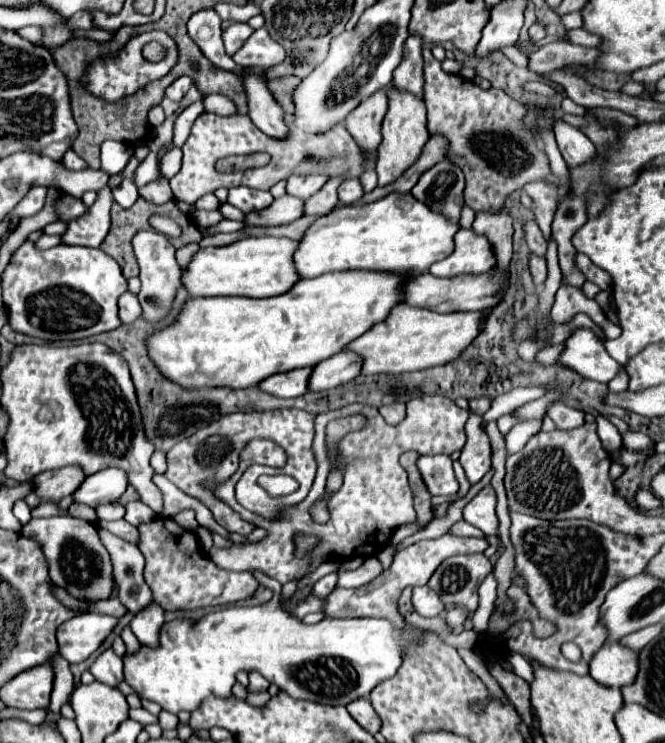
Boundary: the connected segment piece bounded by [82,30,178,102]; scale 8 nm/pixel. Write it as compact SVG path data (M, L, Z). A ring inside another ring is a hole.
M160 30L152 31L151 36L150 32L146 32L133 37L132 40L126 44L126 48L124 48L120 54L116 54L112 60L98 60L98 62L90 64L90 68L86 70L86 76L82 78L82 82L86 84L86 88L88 88L92 94L104 98L106 102L116 102L116 100L120 100L122 96L128 96L128 94L140 90L140 86L144 86L144 84L148 84L148 82L152 82L152 80L156 80L156 78L162 78L162 76L176 64L176 58L178 58L176 44L172 44L172 38L168 38L166 32ZM148 42L158 42L158 44L162 44L166 56L164 56L162 60L158 60L158 62L146 60L146 58L142 56L142 48L144 48Z

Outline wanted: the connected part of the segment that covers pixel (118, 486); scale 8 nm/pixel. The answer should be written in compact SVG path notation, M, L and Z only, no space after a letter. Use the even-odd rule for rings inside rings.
M106 468L92 476L86 476L72 496L74 496L74 502L96 508L118 500L124 494L126 486L128 486L128 480L122 470Z

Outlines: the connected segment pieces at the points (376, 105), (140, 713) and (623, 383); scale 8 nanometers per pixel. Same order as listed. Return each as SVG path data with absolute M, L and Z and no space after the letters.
M376 90L368 98L364 98L364 102L360 102L360 106L356 106L346 118L348 132L354 136L358 146L362 146L362 150L366 150L372 158L382 138L380 122L386 114L386 104L388 104L388 100L380 96L384 96L384 90Z
M143 707L136 709L130 708L129 718L136 720L136 722L140 722L142 726L146 726L146 724L156 724L156 722L158 722L158 718L156 718L156 716L152 716L152 714Z
M624 367L621 368L619 374L608 383L610 392L618 393L628 388L629 376Z

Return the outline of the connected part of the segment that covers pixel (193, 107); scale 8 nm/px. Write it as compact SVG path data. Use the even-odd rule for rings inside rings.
M198 100L198 102L190 104L188 108L184 108L184 112L174 122L174 144L178 144L182 148L182 140L188 138L190 128L192 128L192 124L198 118L200 112L204 112L202 110L202 100Z

